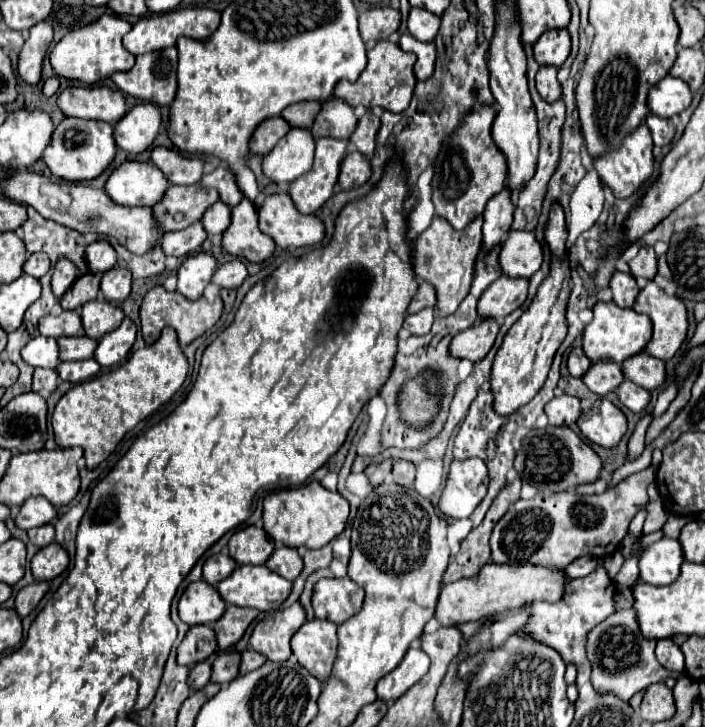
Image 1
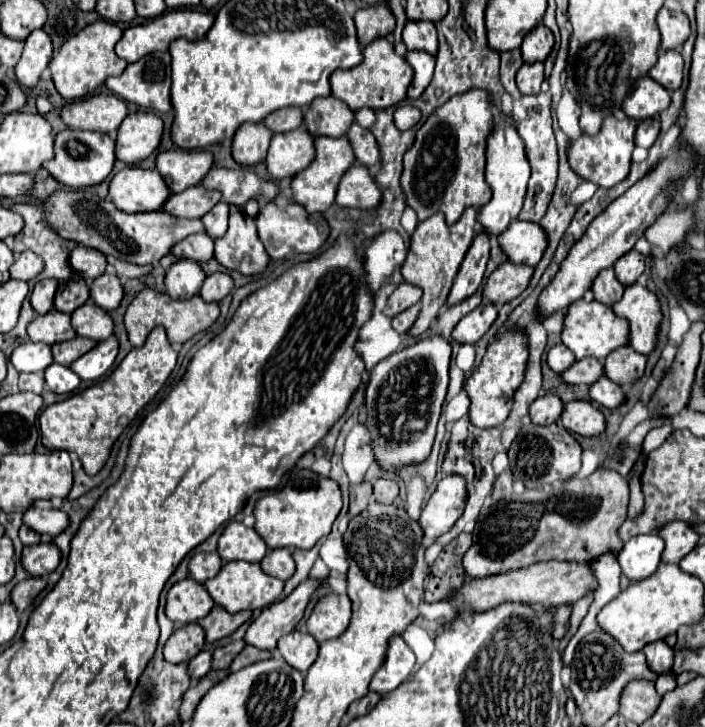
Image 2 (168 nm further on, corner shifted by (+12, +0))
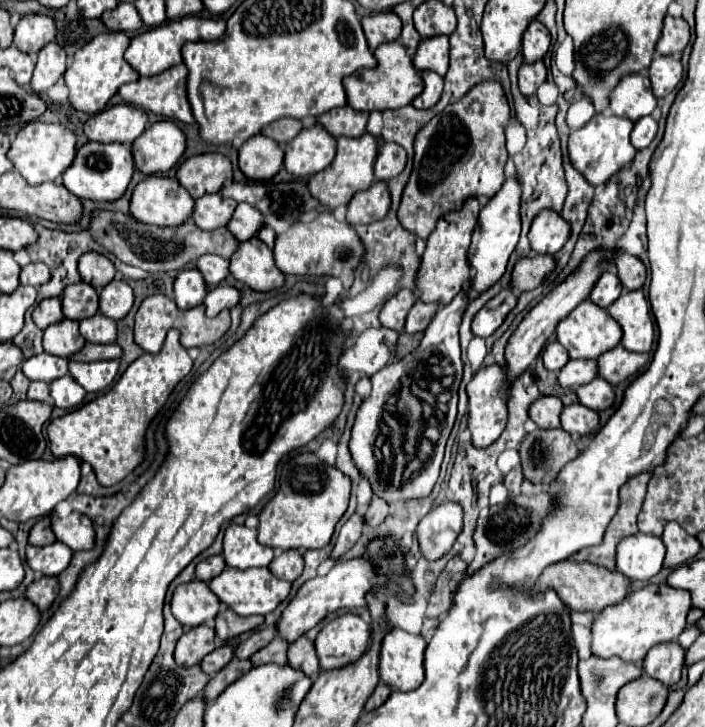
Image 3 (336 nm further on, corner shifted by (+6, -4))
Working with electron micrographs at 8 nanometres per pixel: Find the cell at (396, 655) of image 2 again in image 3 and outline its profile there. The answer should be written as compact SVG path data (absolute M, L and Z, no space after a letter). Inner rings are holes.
M400 628L388 632L380 650L380 678L392 690L408 692L424 680L426 640Z

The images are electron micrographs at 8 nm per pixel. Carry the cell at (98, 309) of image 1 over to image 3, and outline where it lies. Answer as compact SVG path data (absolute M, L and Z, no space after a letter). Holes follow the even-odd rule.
M96 312L80 322L80 334L94 344L112 344L116 342L116 322L102 312Z

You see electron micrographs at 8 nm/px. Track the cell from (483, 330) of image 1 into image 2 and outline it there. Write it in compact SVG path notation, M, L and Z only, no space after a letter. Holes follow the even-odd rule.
M482 302L476 310L472 310L470 314L466 314L454 328L452 336L454 340L458 340L460 344L474 344L476 340L480 340L488 328L492 326L492 322L496 320L498 308L492 302Z

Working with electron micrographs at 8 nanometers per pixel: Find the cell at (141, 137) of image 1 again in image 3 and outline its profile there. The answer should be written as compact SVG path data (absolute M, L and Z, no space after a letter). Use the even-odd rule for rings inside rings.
M172 120L148 126L132 144L134 164L144 174L170 170L186 148L182 130Z

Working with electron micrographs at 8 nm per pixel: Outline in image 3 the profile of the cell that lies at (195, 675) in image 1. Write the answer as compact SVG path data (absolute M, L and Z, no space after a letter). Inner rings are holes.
M220 646L220 648L216 648L214 652L210 652L202 662L200 662L200 666L202 666L202 670L208 674L208 676L214 676L220 668L224 668L230 660L232 660L232 652L234 652L234 648L232 646Z

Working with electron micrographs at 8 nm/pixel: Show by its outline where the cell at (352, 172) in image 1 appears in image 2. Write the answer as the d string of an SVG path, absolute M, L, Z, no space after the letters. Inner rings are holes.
M356 164L340 180L336 204L344 208L372 210L380 204L380 198L382 198L382 190L376 186L368 168L364 168L362 164Z

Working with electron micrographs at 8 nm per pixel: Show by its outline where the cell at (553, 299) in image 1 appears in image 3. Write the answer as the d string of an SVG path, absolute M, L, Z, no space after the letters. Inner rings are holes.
M498 364L486 366L474 374L474 378L466 386L468 390L468 428L472 434L472 442L478 448L490 446L498 436L504 432L508 422L508 398L510 398L510 386L506 378L506 370Z

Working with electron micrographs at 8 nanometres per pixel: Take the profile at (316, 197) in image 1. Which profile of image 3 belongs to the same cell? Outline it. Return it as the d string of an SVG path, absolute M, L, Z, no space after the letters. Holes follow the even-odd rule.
M364 134L360 138L340 136L336 142L338 142L338 150L336 150L334 162L326 170L314 174L308 180L308 190L310 190L312 198L316 198L322 206L326 206L330 210L334 210L342 204L348 204L352 194L356 194L358 190L366 190L374 182L372 168L374 168L374 160L376 160L376 152L378 152L378 140L370 134Z

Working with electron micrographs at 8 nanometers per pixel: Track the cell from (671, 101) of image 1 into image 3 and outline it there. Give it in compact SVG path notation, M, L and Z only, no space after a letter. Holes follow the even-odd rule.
M628 74L610 94L610 110L616 116L628 118L632 122L652 114L656 106L658 98L654 96L650 78L646 74Z

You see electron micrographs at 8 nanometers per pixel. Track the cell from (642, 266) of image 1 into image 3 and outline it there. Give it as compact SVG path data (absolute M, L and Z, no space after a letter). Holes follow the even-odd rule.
M618 254L614 258L614 264L618 268L618 278L624 286L624 290L638 290L646 282L646 266L640 258L632 254Z

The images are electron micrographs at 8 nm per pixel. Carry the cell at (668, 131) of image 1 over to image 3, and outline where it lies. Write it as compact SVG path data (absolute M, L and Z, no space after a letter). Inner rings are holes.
M652 116L640 118L632 130L632 144L636 150L644 150L652 144L652 140L656 138L658 132L658 122Z

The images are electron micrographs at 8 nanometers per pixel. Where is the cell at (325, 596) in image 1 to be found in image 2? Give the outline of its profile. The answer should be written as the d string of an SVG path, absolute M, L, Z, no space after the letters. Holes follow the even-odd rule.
M340 594L324 596L308 618L308 632L318 640L338 638L350 624L350 598Z

